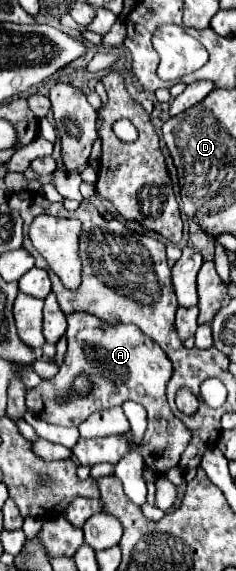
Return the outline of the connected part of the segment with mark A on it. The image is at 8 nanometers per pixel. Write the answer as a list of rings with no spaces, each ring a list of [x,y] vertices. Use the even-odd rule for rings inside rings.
[[[75,313],[67,315],[67,339],[69,349],[63,359],[63,373],[55,375],[51,381],[41,381],[39,387],[27,391],[27,409],[55,425],[63,427],[77,427],[83,423],[91,413],[103,411],[115,405],[123,405],[125,401],[135,401],[143,405],[147,411],[147,431],[137,443],[127,433],[127,443],[131,449],[139,449],[145,461],[145,467],[155,475],[165,475],[171,467],[179,465],[179,459],[183,451],[187,449],[187,443],[193,437],[193,431],[187,429],[169,409],[165,399],[165,385],[171,377],[171,361],[167,355],[153,343],[149,337],[145,337],[135,325],[105,325],[99,323],[97,317],[89,313]],[[79,373],[89,373],[95,389],[86,396],[78,396],[71,390],[71,383]],[[71,395],[65,403],[55,403],[57,397]]]

